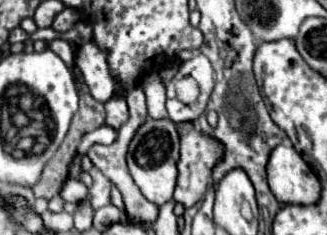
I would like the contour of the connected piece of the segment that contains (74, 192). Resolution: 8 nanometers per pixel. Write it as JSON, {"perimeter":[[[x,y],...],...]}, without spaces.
{"perimeter":[[[67,179],[67,183],[61,189],[61,197],[65,201],[71,201],[71,203],[83,201],[85,195],[87,195],[87,185],[81,183],[81,181],[77,181],[77,179]]]}

